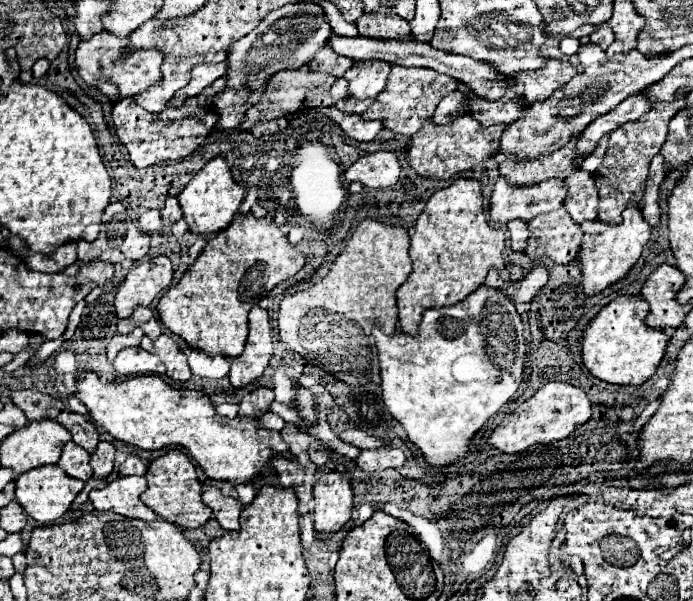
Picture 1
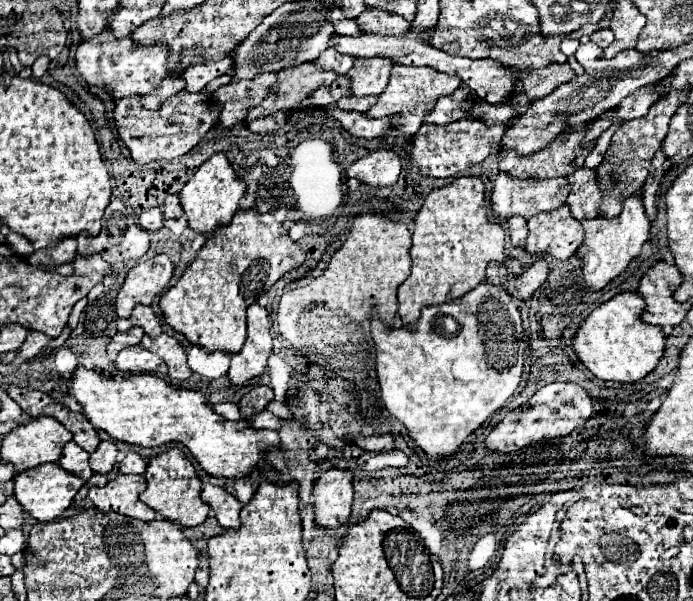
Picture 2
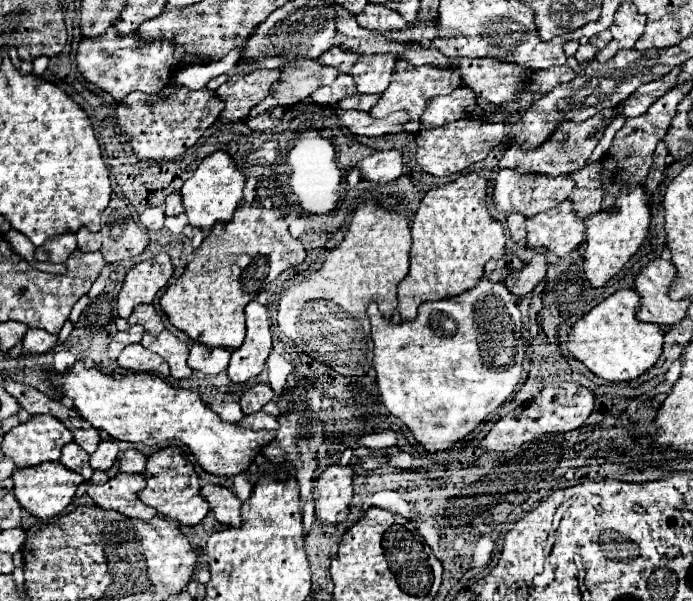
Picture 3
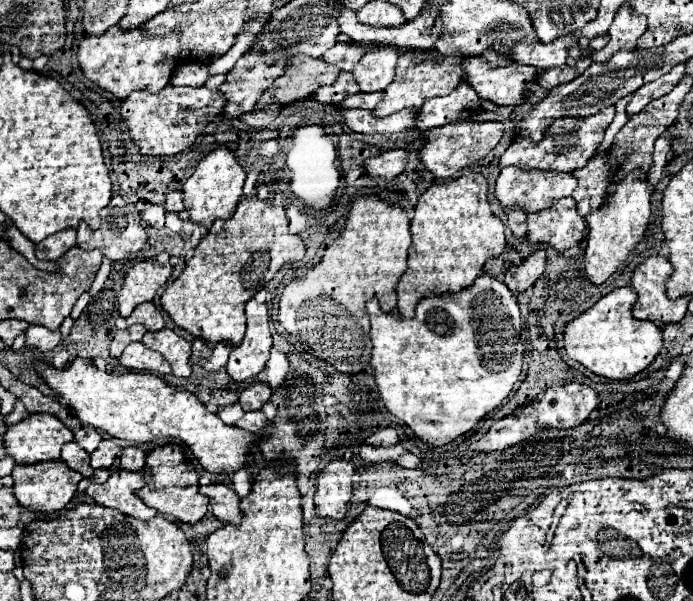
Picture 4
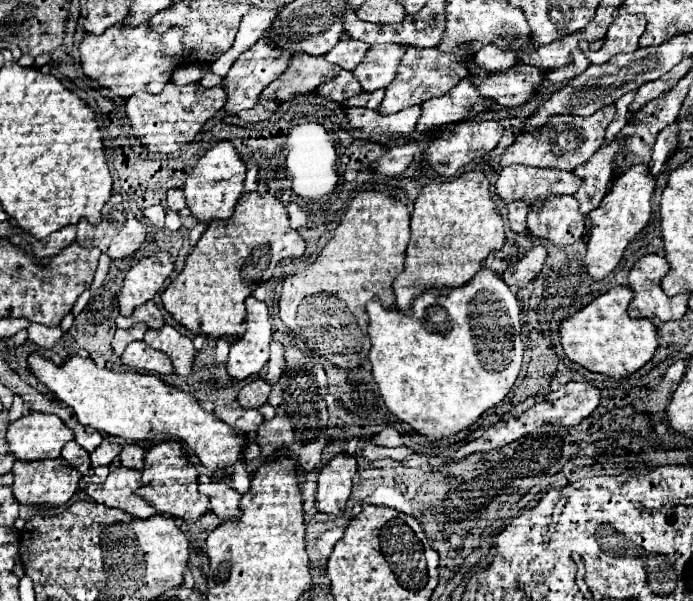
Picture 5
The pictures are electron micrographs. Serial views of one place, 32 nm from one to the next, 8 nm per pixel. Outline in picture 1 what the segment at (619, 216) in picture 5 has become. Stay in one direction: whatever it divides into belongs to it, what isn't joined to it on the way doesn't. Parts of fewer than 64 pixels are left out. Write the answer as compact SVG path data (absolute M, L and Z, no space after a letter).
M628 206L624 212L624 220L618 226L610 226L604 222L584 222L582 224L584 240L578 250L578 262L582 272L582 292L584 296L594 296L602 292L604 288L612 286L614 282L622 280L632 266L638 262L648 238L650 238L650 226L642 216L642 210L636 206Z

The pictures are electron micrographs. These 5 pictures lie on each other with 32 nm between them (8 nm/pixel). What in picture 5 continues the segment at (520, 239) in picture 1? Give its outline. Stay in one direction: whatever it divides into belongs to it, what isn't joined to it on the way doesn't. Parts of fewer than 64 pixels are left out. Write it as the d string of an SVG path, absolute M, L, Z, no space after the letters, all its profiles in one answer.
M508 204L508 224L510 224L510 230L516 232L516 234L524 234L526 232L526 208L524 204Z

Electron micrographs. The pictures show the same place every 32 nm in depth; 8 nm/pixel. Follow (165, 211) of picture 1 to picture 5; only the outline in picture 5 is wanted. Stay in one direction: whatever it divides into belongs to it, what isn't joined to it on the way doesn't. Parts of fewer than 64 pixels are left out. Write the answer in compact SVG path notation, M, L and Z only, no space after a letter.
M180 188L168 190L168 194L166 194L166 208L174 210L174 212L184 208L184 192Z

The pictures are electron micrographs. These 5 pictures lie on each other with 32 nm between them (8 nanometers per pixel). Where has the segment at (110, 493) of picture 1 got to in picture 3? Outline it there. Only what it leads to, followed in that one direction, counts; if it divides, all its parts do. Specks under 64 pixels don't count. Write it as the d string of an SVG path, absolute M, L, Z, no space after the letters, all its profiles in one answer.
M118 472L114 478L110 478L106 484L90 484L88 496L94 500L98 508L104 510L116 510L128 518L140 518L140 520L152 520L158 516L154 508L148 508L138 498L138 492L144 490L144 476L142 474L122 474Z

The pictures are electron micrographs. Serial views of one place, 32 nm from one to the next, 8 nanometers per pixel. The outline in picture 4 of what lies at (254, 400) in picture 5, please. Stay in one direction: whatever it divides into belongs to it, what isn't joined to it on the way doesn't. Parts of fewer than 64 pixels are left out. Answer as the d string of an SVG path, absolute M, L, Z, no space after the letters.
M254 382L240 394L240 406L244 412L260 410L270 400L270 396L272 396L272 388L268 384Z

